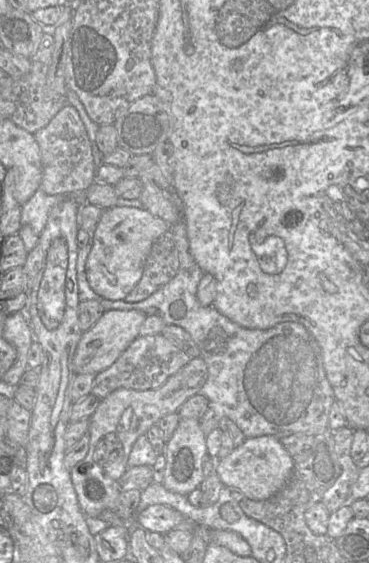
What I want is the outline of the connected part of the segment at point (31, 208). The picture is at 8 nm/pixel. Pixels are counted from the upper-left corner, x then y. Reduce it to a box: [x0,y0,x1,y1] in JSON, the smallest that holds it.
[21,190,86,236]

